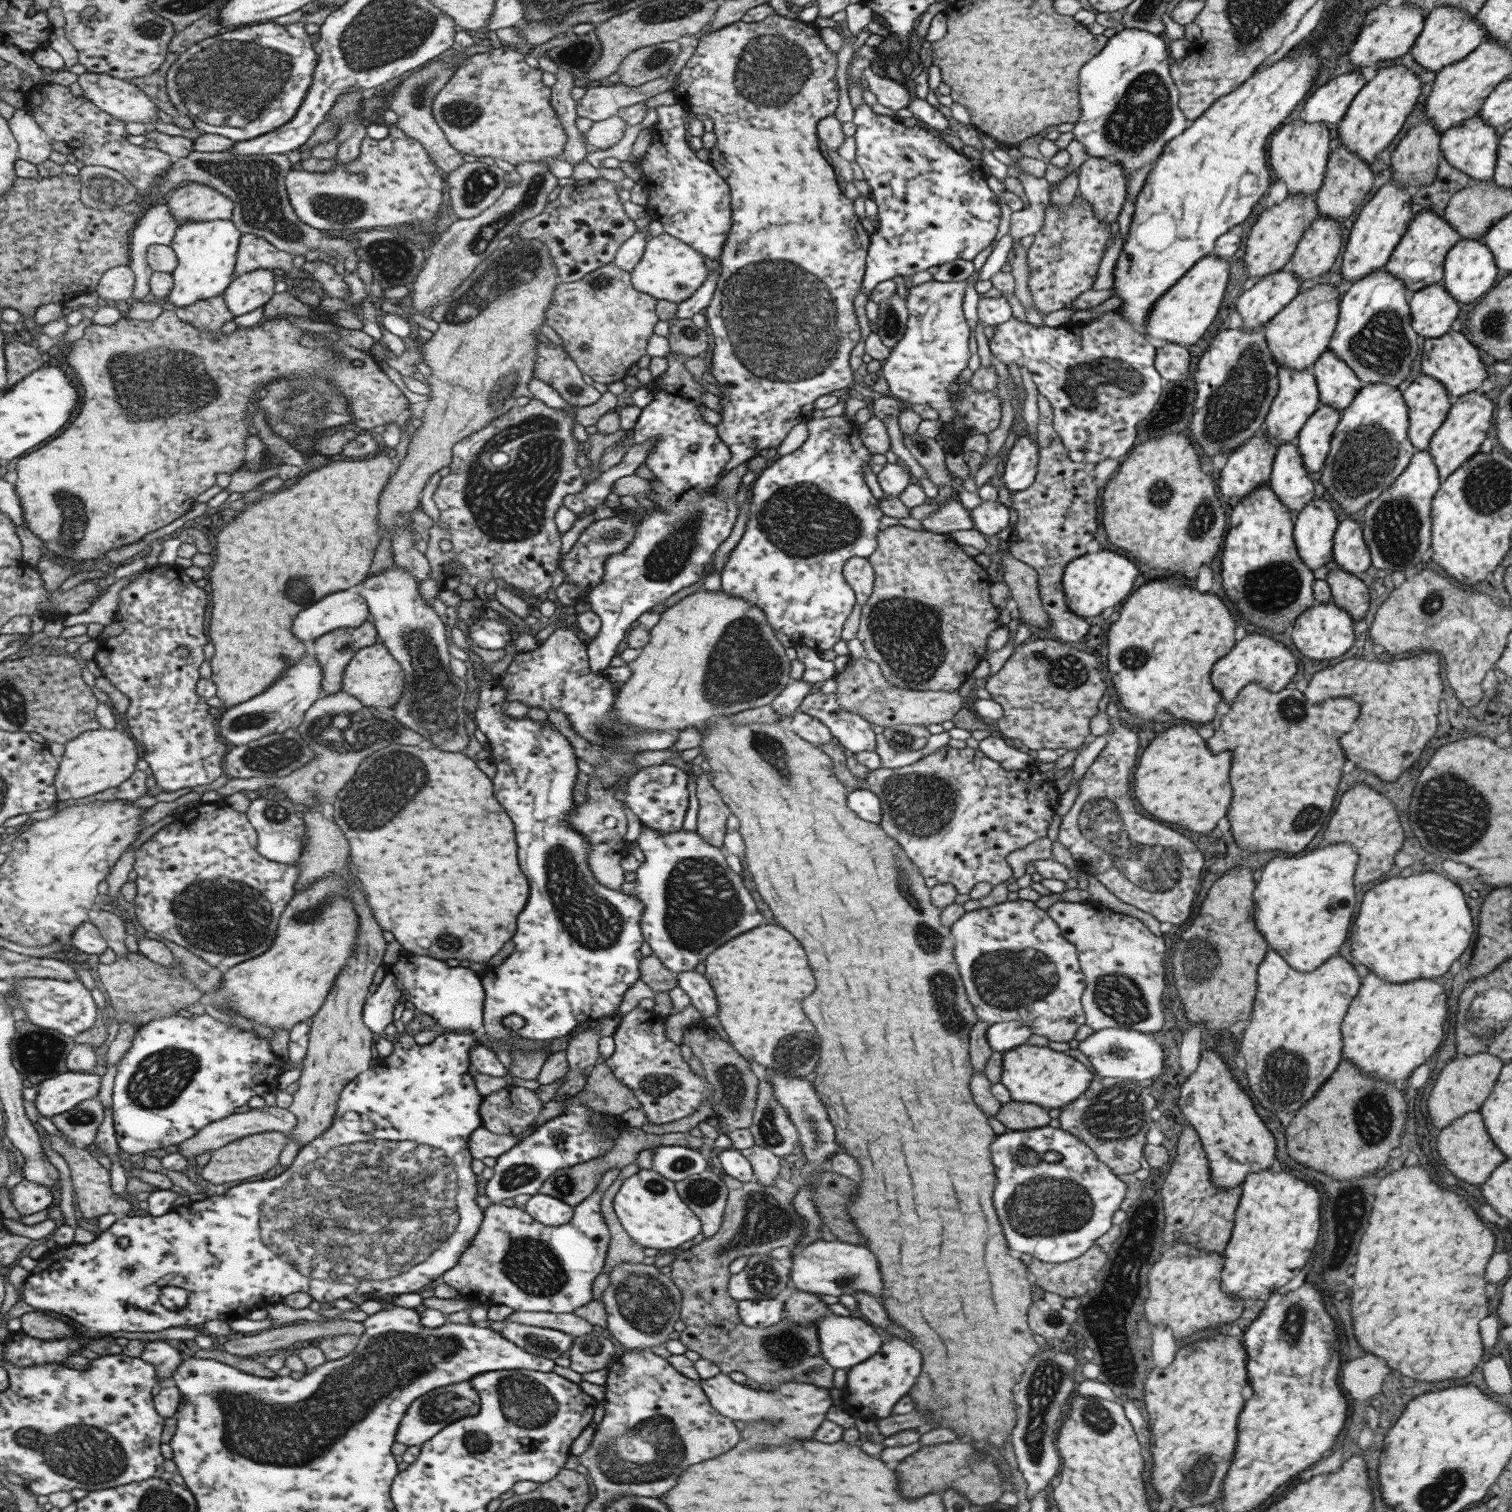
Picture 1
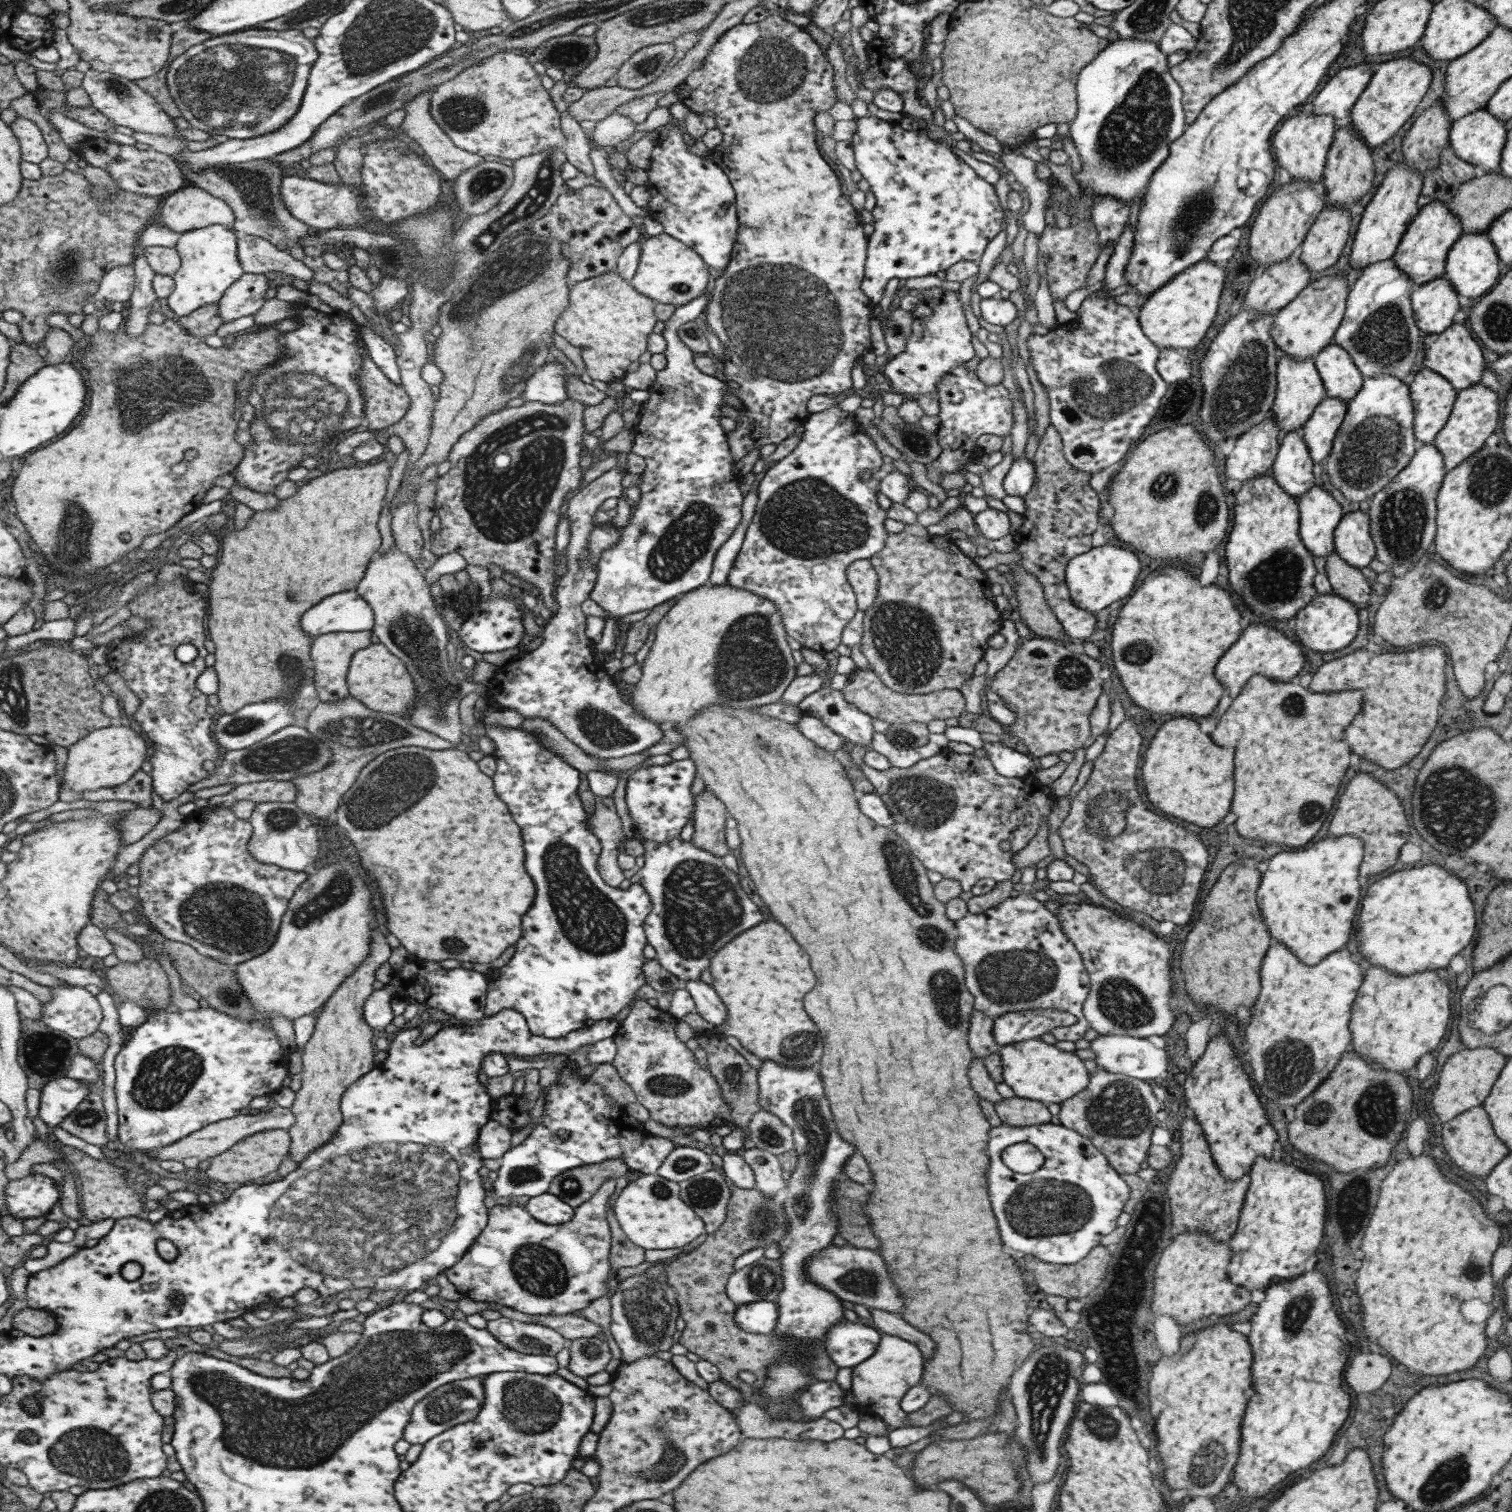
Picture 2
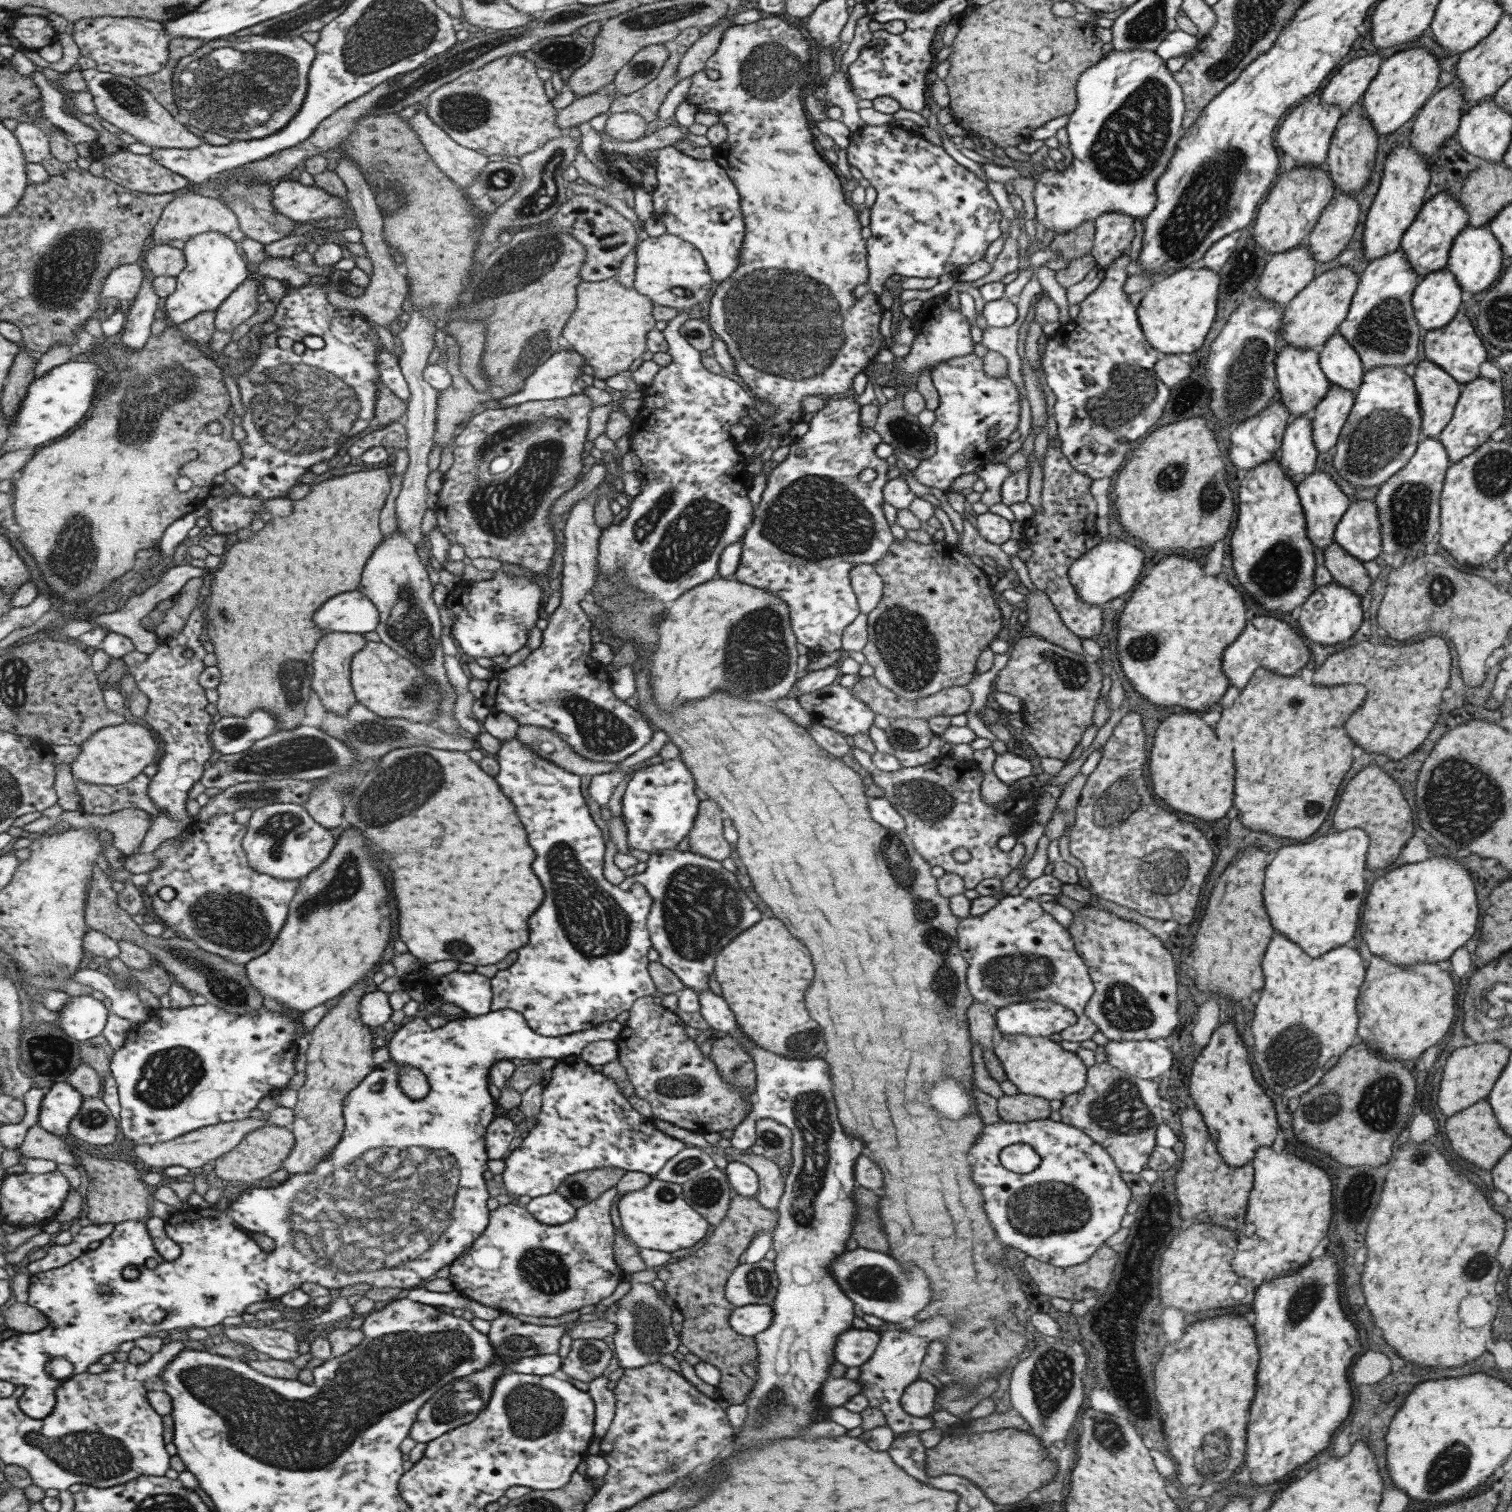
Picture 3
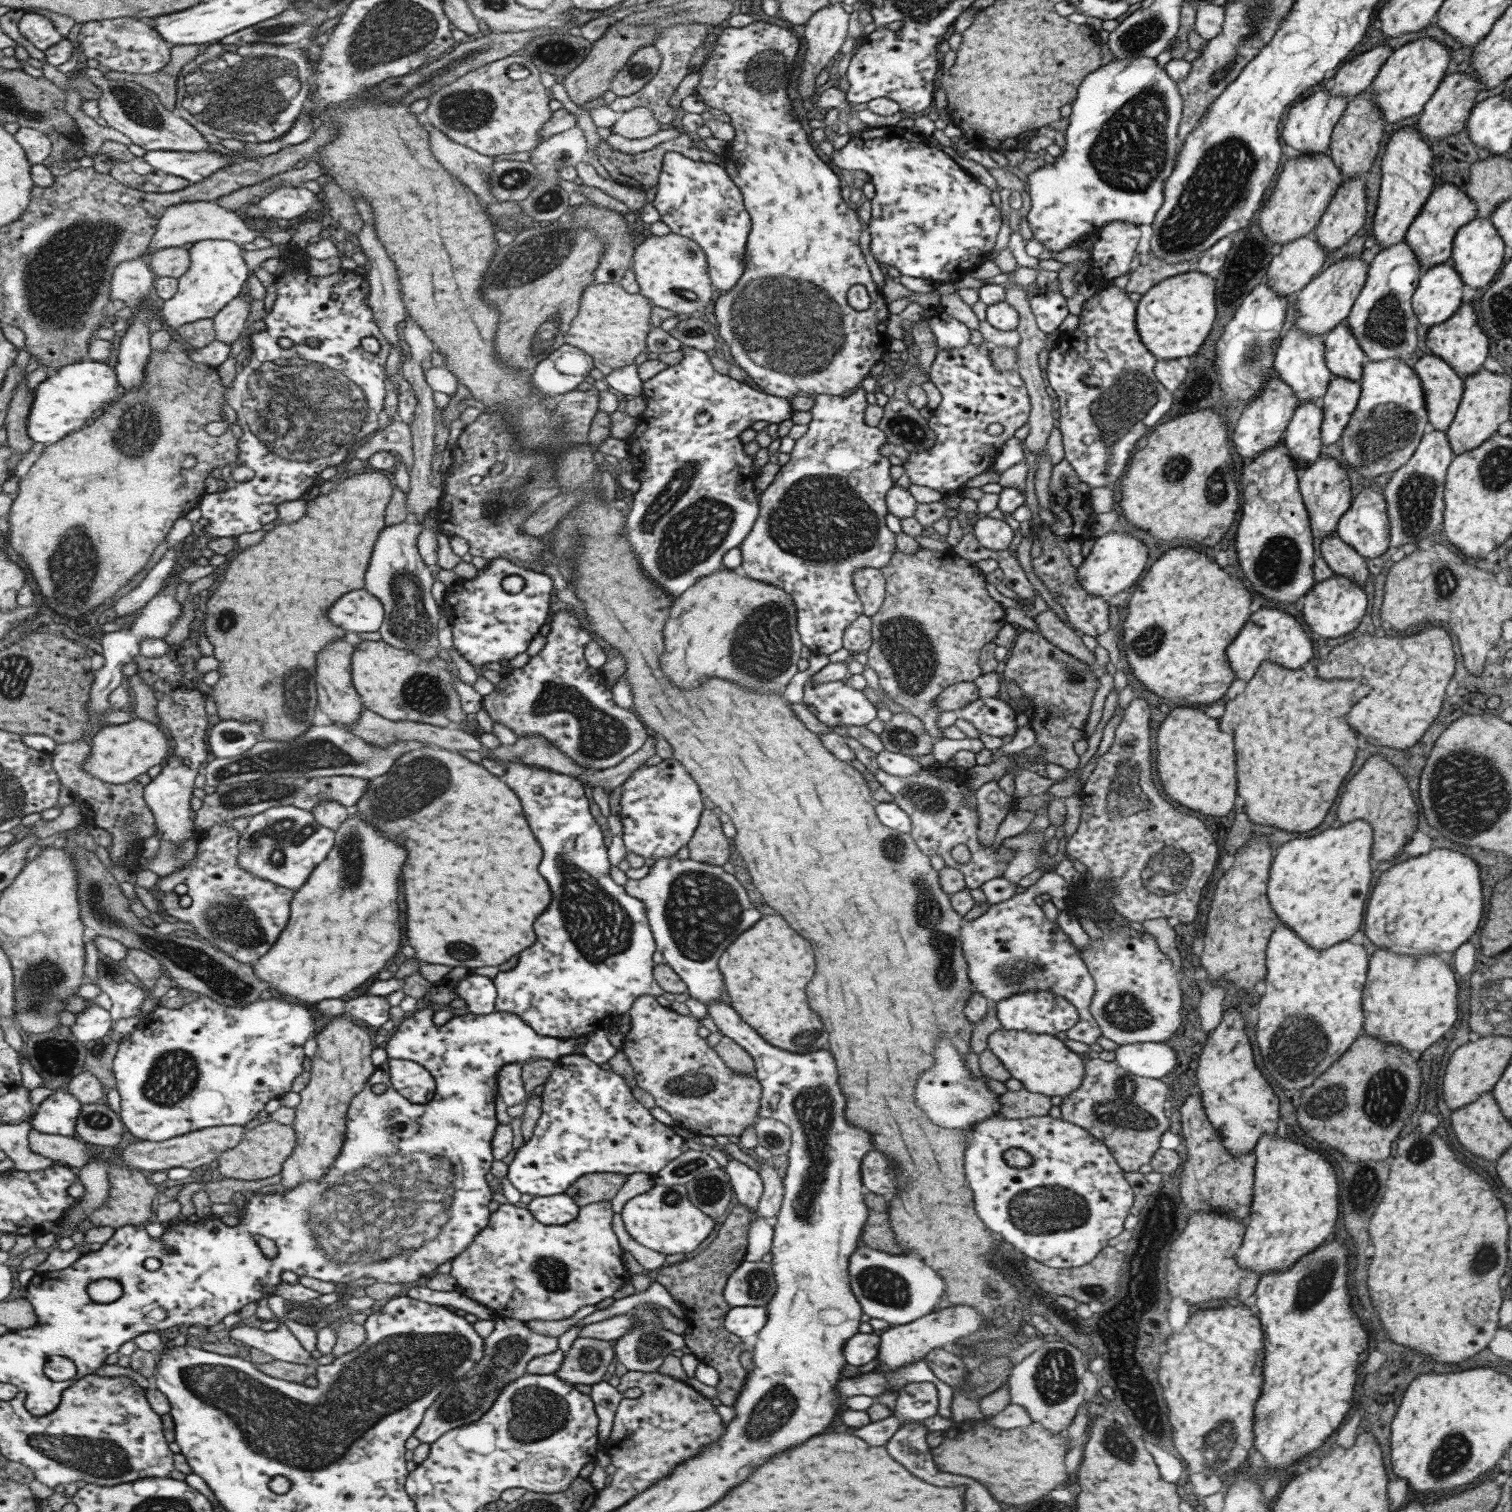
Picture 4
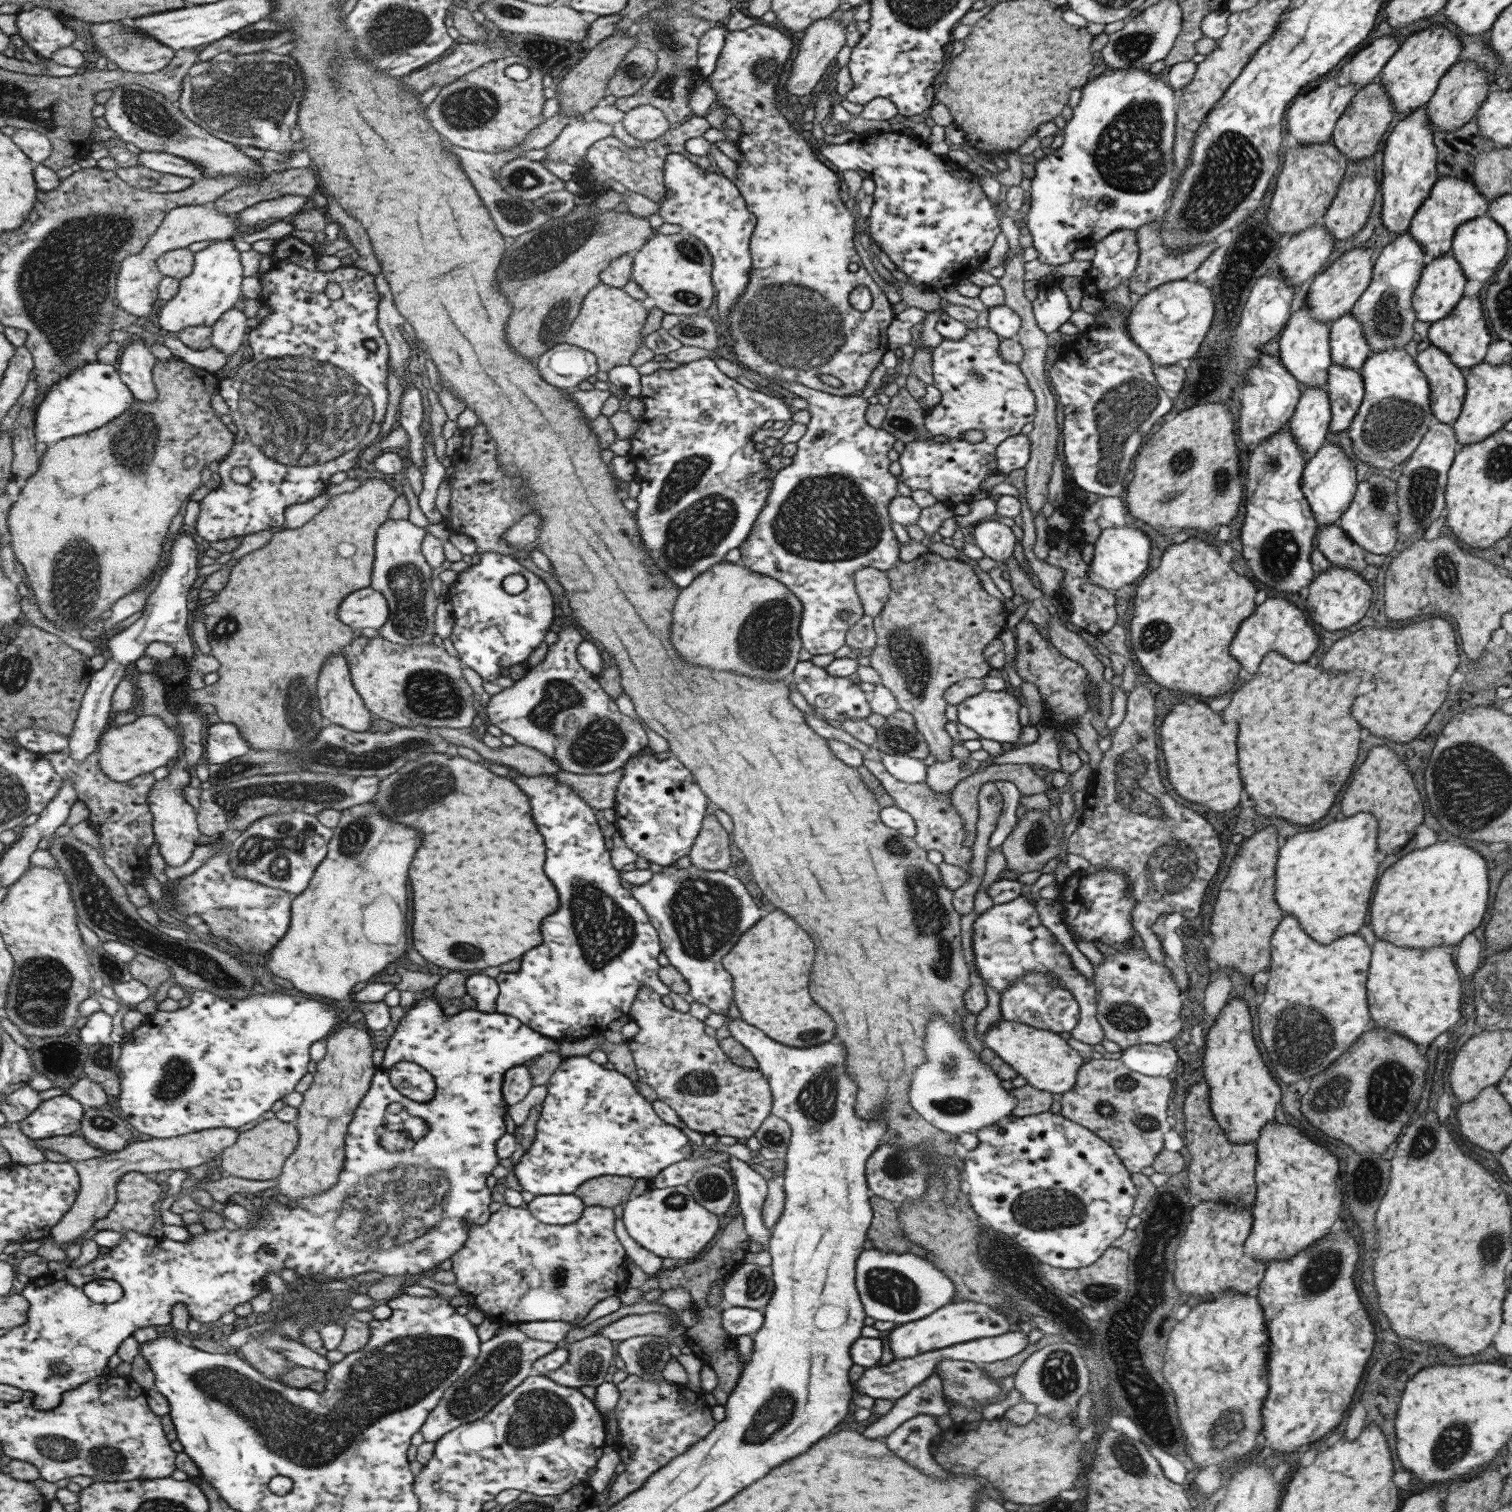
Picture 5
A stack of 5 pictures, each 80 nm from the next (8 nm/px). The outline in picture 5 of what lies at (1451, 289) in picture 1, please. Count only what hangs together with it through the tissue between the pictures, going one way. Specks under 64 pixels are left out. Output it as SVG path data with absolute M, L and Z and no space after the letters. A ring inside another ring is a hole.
M1487 214L1477 216L1460 224L1454 232L1449 252L1459 264L1466 280L1485 282L1497 269L1507 254L1507 239L1504 230Z

